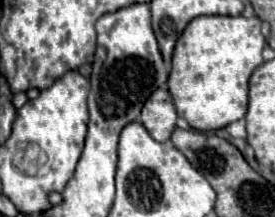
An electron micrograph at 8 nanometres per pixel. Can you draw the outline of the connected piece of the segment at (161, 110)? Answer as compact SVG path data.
M165 88L155 90L141 110L141 122L157 142L167 142L175 130L177 112Z

